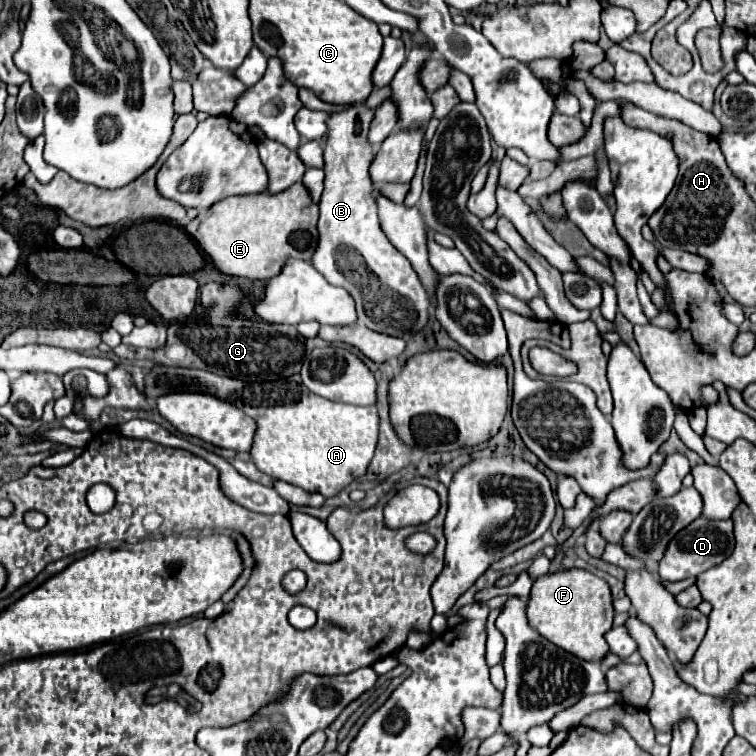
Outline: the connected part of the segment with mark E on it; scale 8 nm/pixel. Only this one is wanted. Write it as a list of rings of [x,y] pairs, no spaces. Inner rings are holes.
[[[303,183],[269,195],[233,195],[213,203],[185,225],[185,231],[197,241],[207,261],[225,275],[267,281],[281,271],[285,257],[309,261],[317,247],[319,207],[311,201]]]

